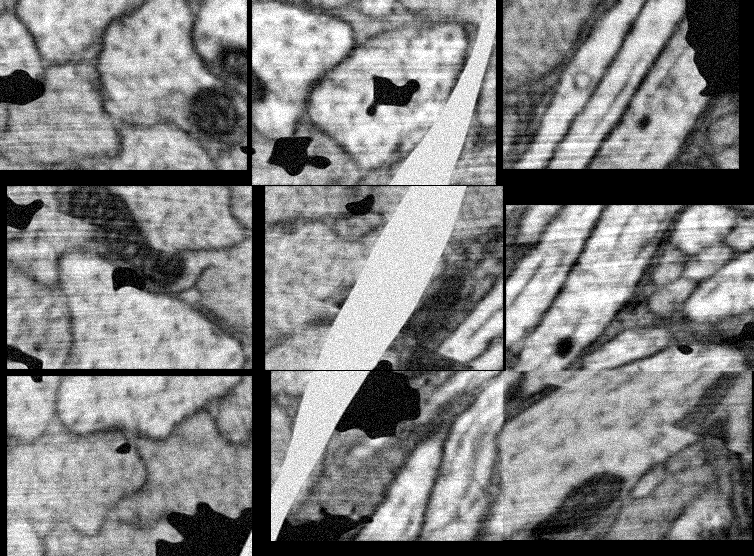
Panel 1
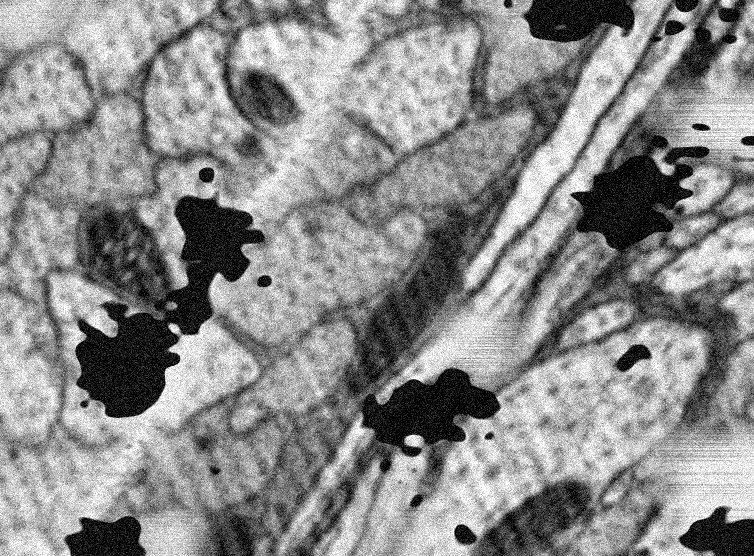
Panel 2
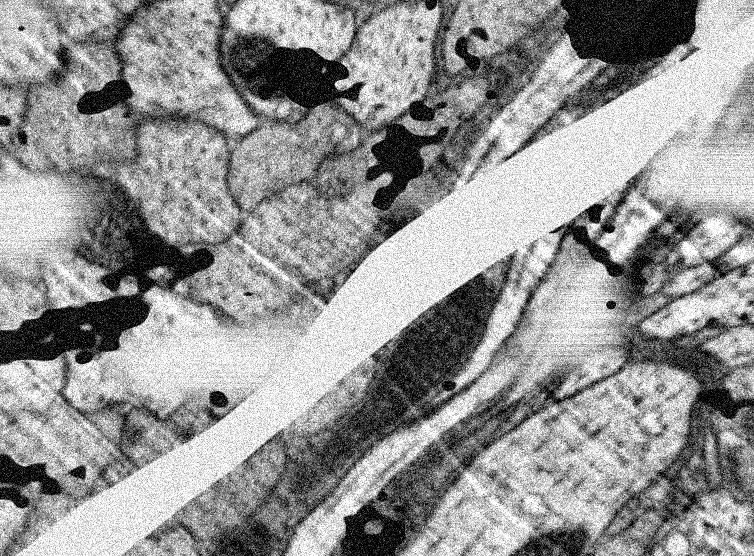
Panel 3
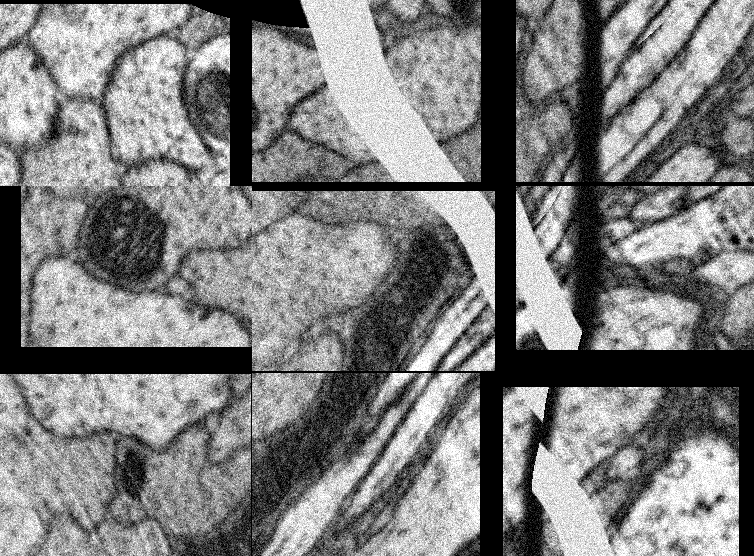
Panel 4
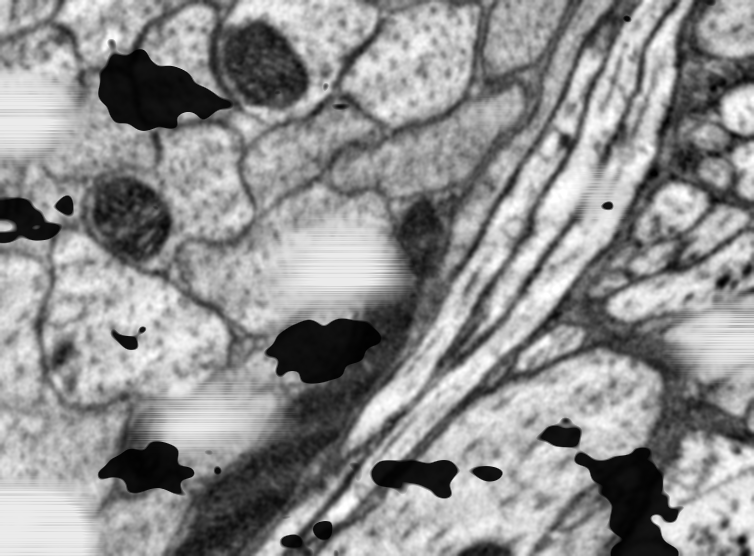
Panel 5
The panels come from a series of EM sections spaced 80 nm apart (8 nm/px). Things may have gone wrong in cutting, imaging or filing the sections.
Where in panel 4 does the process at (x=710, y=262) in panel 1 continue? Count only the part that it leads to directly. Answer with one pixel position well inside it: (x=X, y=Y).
(x=658, y=206)

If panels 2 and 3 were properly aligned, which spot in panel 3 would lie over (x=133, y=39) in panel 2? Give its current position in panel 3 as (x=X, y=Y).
(x=112, y=0)

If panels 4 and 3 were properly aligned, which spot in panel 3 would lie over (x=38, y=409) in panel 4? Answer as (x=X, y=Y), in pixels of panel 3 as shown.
(x=69, y=377)

